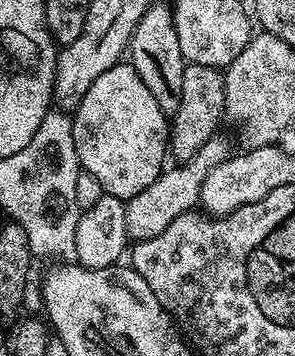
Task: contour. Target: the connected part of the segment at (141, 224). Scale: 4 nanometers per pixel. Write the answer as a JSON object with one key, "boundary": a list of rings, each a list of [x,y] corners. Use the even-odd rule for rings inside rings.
{"boundary":[[[213,136],[206,140],[206,144],[202,144],[202,148],[190,161],[169,165],[160,173],[158,180],[154,180],[154,184],[142,188],[138,196],[125,201],[126,232],[133,243],[158,236],[158,232],[163,232],[171,222],[178,220],[178,216],[189,213],[199,203],[202,180],[210,176],[210,168],[218,168],[218,164],[230,156],[227,140],[220,137]]]}

